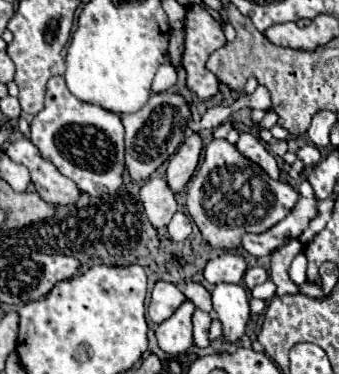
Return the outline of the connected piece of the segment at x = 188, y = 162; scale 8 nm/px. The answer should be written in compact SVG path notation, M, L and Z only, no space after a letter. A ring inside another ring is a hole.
M199 137L185 139L183 145L175 151L175 155L169 159L165 179L167 179L173 193L183 191L183 187L191 179L191 175L197 167L197 161L199 161L199 153L201 153L201 139Z

